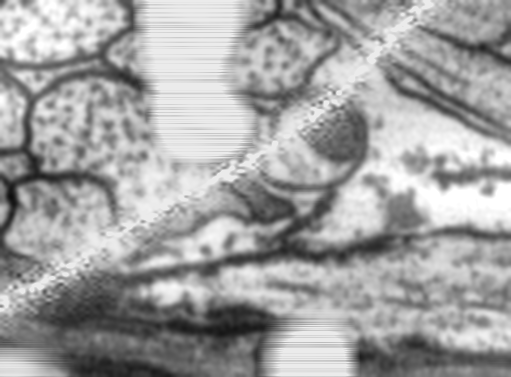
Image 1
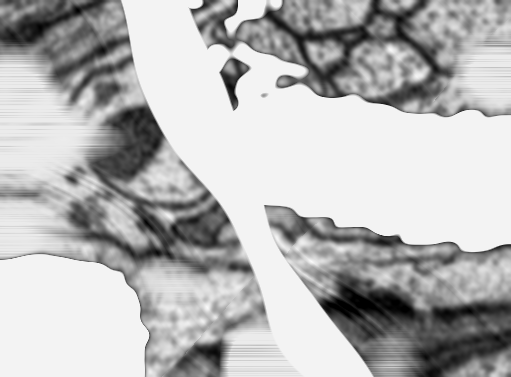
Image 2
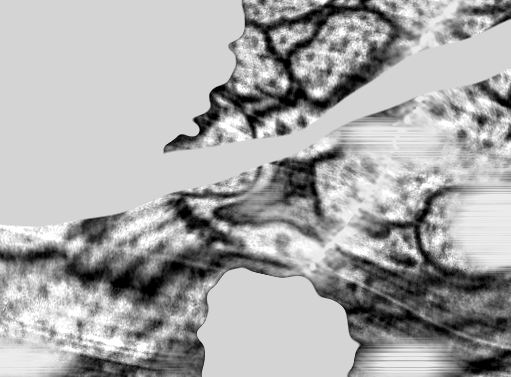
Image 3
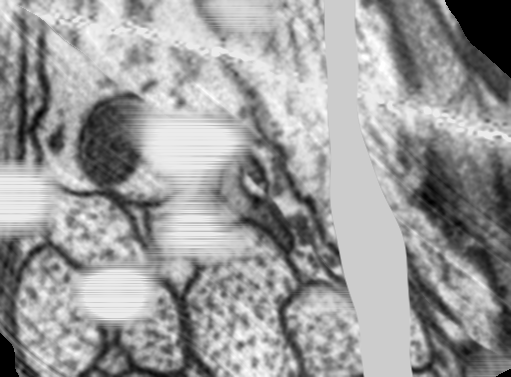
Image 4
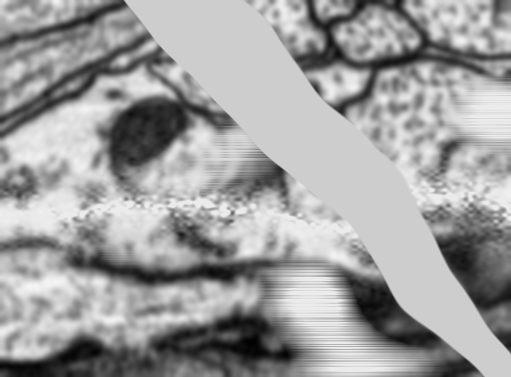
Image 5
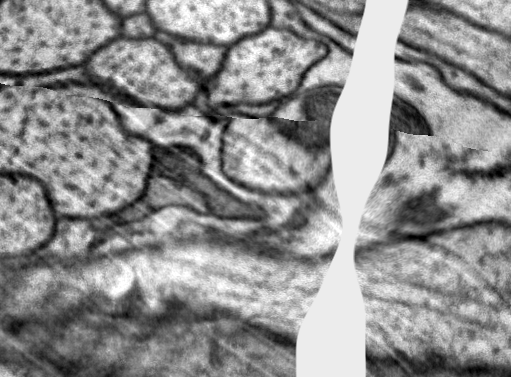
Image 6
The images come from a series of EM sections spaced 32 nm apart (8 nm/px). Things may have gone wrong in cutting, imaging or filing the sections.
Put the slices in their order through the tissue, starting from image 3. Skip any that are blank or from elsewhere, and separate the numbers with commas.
3, 5, 1, 6, 4, 2

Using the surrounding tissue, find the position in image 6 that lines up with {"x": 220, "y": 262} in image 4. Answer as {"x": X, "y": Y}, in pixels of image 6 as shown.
{"x": 119, "y": 156}

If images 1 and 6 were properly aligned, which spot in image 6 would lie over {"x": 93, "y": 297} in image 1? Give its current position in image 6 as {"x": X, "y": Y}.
{"x": 52, "y": 288}

